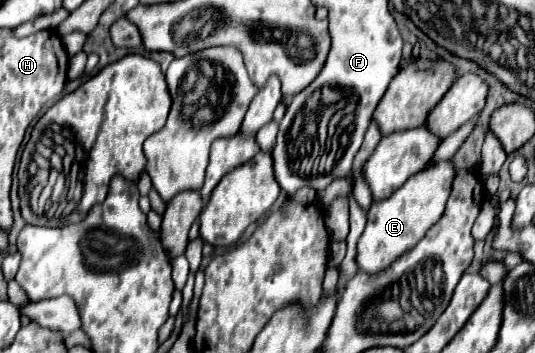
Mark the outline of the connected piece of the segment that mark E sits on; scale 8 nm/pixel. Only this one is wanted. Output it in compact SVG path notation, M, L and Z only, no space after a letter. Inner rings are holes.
M450 161L430 163L420 173L416 173L416 177L410 177L396 193L392 193L392 197L372 203L368 211L366 229L358 241L358 269L362 273L376 275L384 271L388 265L392 265L392 261L396 261L402 253L412 249L426 235L426 231L440 219L446 199L450 195L452 179L454 169Z

